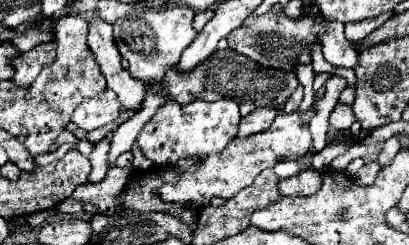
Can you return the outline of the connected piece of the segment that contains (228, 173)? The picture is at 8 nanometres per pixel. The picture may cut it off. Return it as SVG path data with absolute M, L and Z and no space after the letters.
M315 110L307 112L279 112L273 124L257 132L253 136L247 136L245 140L233 140L225 152L213 154L207 158L199 158L201 166L197 166L197 160L179 160L177 164L183 168L183 178L177 184L163 184L159 188L159 196L165 202L189 202L193 200L199 206L209 204L213 196L229 200L239 190L253 184L253 180L265 170L273 168L277 162L283 160L299 160L309 148L311 148L311 134L309 134L309 120L315 116Z

